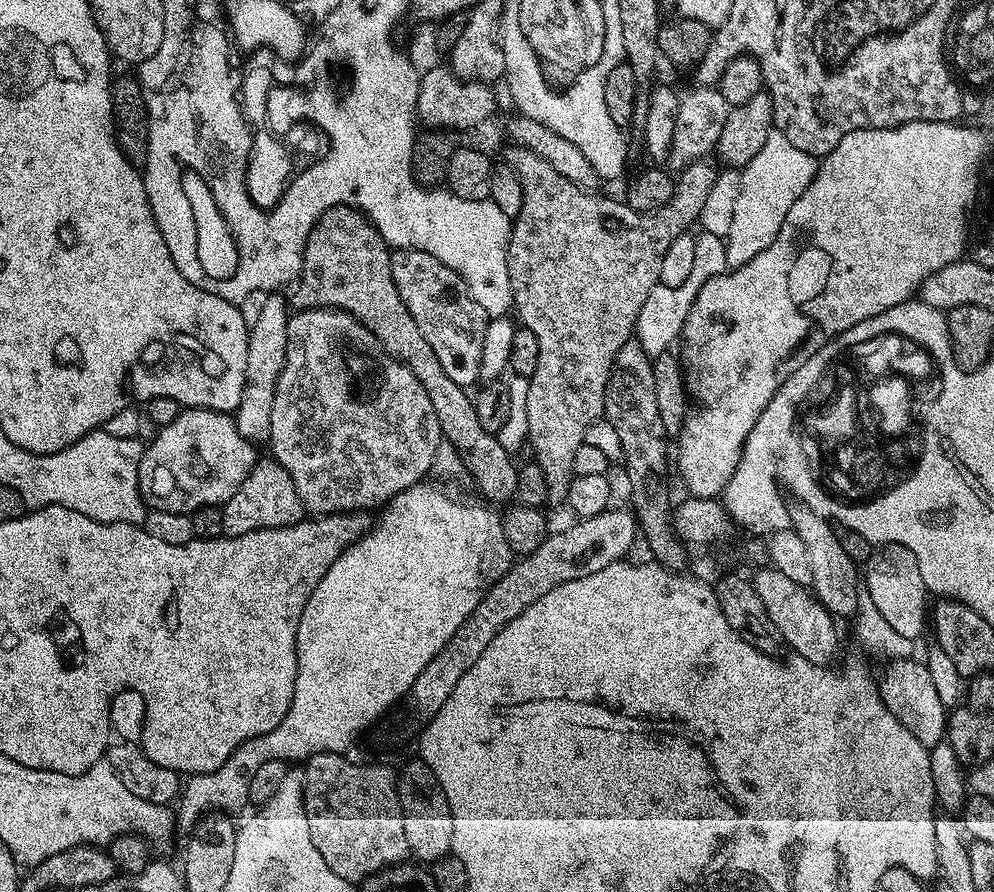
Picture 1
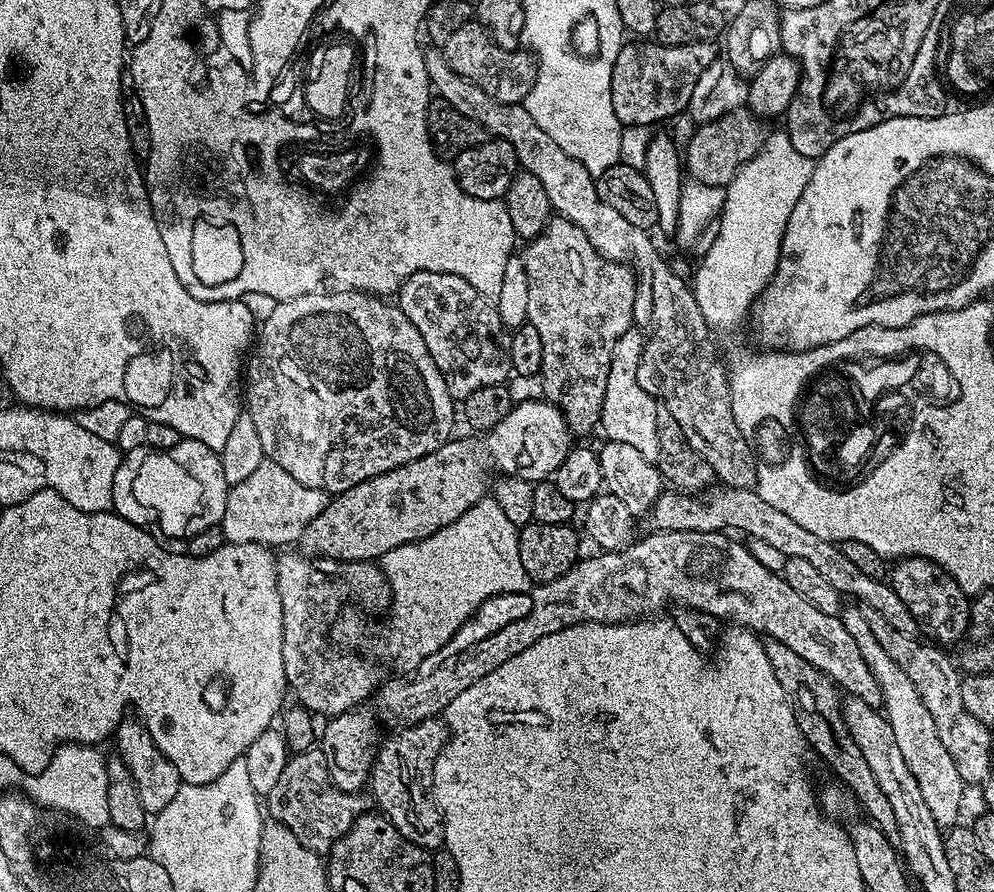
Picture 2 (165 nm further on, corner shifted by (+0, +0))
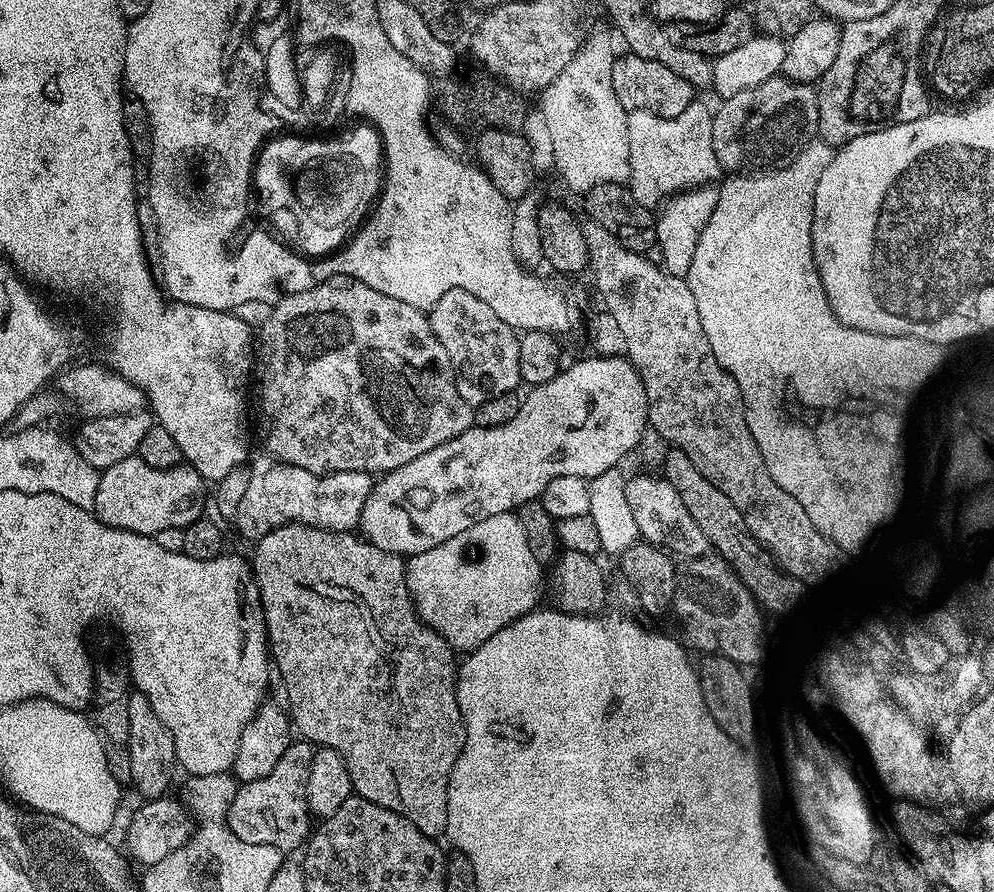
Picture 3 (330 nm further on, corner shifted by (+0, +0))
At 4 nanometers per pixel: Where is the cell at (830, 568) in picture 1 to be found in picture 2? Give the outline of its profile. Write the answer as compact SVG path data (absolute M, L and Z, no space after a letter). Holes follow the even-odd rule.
M845 607L840 614L840 621L850 630L850 638L854 638L862 658L870 666L874 678L884 695L882 711L894 730L894 739L902 749L902 758L906 758L906 766L910 766L910 774L918 781L922 798L930 815L936 819L941 830L951 830L961 823L960 807L964 804L964 791L966 785L962 774L958 774L958 766L954 766L954 758L946 751L942 738L938 738L938 729L934 726L934 718L930 710L926 710L926 702L922 702L922 694L914 690L914 682L906 678L906 670L882 650L878 638L874 638L874 630L870 630L870 622L866 622L864 608Z

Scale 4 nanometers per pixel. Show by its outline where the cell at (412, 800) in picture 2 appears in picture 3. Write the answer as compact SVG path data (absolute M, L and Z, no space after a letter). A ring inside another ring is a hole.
M287 524L281 528L270 530L261 540L255 541L256 553L250 557L252 575L260 591L260 604L264 608L264 624L268 627L268 646L270 660L280 671L280 680L284 683L284 692L288 695L287 711L291 723L301 737L313 746L334 750L344 759L346 770L352 779L353 793L378 806L386 806L386 810L394 810L394 814L402 814L422 834L440 838L447 833L446 802L448 801L448 783L454 762L458 762L458 754L462 754L462 746L466 738L464 719L456 697L456 681L458 679L458 660L455 660L453 648L438 635L434 628L425 624L416 613L412 603L412 595L408 589L408 570L405 557L378 550L363 538L356 540L357 533L327 532L324 528L315 528L305 524Z

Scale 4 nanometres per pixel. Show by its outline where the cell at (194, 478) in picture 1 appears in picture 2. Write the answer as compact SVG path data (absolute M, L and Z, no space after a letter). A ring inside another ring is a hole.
M181 438L178 446L174 446L171 450L158 452L155 448L145 446L123 453L118 474L114 474L114 498L111 511L117 516L126 518L126 522L131 524L141 526L157 524L160 532L187 540L189 536L219 525L222 514L226 514L229 487L226 474L222 474L222 462L214 449L207 448L197 440Z

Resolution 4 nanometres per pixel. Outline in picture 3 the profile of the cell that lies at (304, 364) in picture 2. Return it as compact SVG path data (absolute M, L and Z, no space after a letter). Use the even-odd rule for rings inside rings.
M329 282L321 284L318 288L310 290L302 290L293 296L286 296L283 300L276 301L270 318L262 325L258 332L258 376L260 372L260 432L264 435L264 444L267 455L275 456L276 459L293 464L294 466L302 466L302 470L310 470L311 472L370 472L373 474L383 474L392 472L398 466L406 466L406 462L414 462L414 458L418 458L418 454L426 454L430 450L434 450L434 446L442 446L447 440L453 440L458 434L462 434L467 428L473 427L474 424L474 408L473 405L467 404L458 394L458 386L456 385L456 370L450 362L450 354L446 354L446 346L442 346L442 342L438 342L438 338L434 334L434 330L430 326L427 315L421 309L410 306L406 302L398 302L398 298L390 298L390 294L382 294L378 290L374 290L365 284L348 282L345 288L339 288L339 283Z

